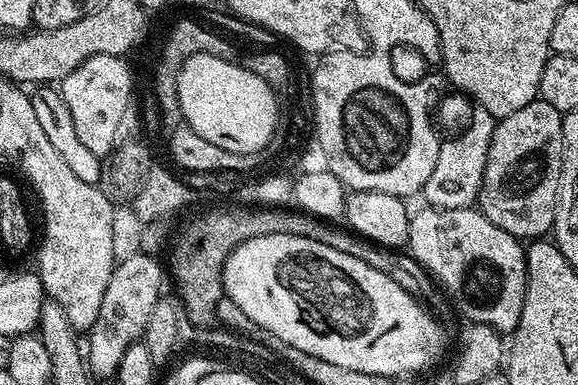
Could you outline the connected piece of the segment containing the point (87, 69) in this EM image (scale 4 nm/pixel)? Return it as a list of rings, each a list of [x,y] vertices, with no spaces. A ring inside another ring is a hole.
[[[98,54],[94,58],[86,58],[82,66],[66,74],[66,78],[58,84],[58,90],[70,108],[70,118],[74,120],[74,130],[78,130],[78,138],[82,138],[83,144],[101,158],[108,156],[117,145],[122,114],[134,100],[128,62],[119,56]]]

